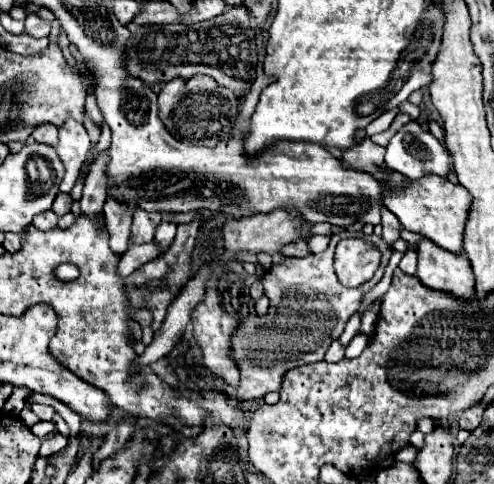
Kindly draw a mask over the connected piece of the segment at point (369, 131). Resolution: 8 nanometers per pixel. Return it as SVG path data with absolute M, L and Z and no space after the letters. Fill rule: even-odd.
M398 106L396 108L393 108L392 110L382 113L378 118L373 120L370 124L368 124L368 126L366 126L366 137L371 137L374 134L378 134L387 130L398 113Z

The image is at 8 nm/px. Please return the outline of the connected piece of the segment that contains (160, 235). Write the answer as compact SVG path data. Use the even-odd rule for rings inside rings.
M160 222L160 226L156 226L154 240L162 246L162 252L170 246L170 242L174 240L174 234L176 234L176 224L174 222Z

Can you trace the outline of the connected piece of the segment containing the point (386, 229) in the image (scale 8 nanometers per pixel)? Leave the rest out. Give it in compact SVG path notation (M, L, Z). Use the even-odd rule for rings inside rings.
M382 210L382 240L392 248L394 242L400 238L402 226L400 220L390 212L390 210Z

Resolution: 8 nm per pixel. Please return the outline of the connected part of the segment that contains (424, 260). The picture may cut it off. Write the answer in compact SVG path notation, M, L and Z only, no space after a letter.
M418 242L418 272L424 286L446 290L456 298L468 300L474 296L474 274L470 262L462 254L448 254L432 242Z

